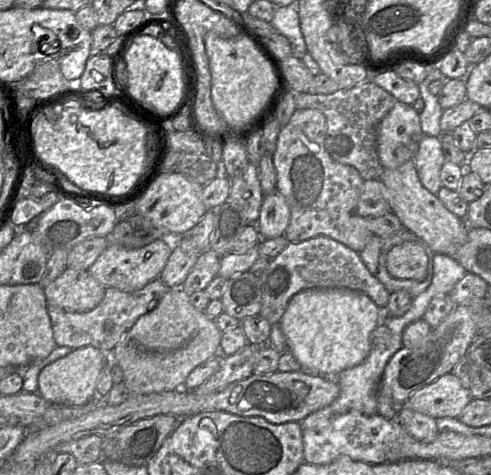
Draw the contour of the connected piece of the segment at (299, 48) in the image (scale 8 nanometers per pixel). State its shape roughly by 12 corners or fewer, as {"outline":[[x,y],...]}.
{"outline":[[296,4],[276,6],[271,23],[293,55],[307,52]]}

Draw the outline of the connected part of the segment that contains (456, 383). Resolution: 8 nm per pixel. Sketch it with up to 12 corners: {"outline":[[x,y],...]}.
{"outline":[[450,372],[403,405],[434,419],[458,418],[471,400]]}

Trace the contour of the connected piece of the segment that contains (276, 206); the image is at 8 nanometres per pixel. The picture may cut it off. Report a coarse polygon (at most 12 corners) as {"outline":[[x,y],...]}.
{"outline":[[275,190],[264,196],[256,227],[262,239],[284,235],[290,209]]}

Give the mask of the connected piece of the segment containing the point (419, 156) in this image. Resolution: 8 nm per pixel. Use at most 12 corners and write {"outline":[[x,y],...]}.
{"outline":[[424,136],[413,160],[437,195],[445,163],[440,137]]}

